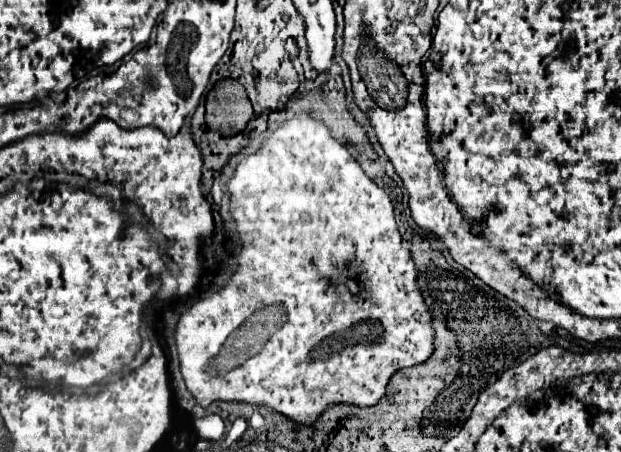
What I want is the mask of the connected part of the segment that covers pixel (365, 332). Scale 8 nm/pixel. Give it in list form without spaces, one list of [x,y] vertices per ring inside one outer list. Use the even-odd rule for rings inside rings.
[[[297,115],[291,121],[287,121],[263,143],[263,147],[255,155],[245,157],[237,165],[237,173],[227,183],[227,187],[231,191],[230,212],[236,222],[236,232],[243,239],[243,251],[240,251],[238,255],[239,271],[231,277],[231,281],[221,291],[215,291],[212,295],[195,301],[181,315],[181,319],[177,323],[177,331],[175,331],[175,343],[179,349],[181,373],[183,373],[185,385],[201,407],[207,407],[211,401],[217,401],[217,399],[243,401],[243,403],[251,403],[251,405],[265,405],[271,411],[279,411],[297,423],[309,425],[325,411],[325,407],[329,407],[333,403],[351,403],[351,405],[359,405],[359,407],[375,405],[383,397],[387,381],[397,369],[411,367],[411,365],[417,365],[417,363],[429,359],[429,355],[433,353],[433,329],[429,327],[431,315],[429,315],[429,309],[425,307],[425,299],[423,299],[419,287],[415,285],[417,269],[411,261],[411,255],[401,245],[401,235],[399,235],[399,229],[397,229],[397,223],[393,217],[393,203],[373,183],[373,180],[363,173],[359,163],[349,155],[347,147],[329,135],[327,127],[321,121],[317,121],[309,115]],[[319,259],[327,259],[339,270],[347,269],[349,277],[325,279],[319,273],[317,263],[315,263]],[[353,287],[357,287],[359,291],[365,291],[365,297],[359,299],[357,293],[353,291]],[[253,349],[261,349],[261,351],[251,355],[245,362],[245,357]]]

